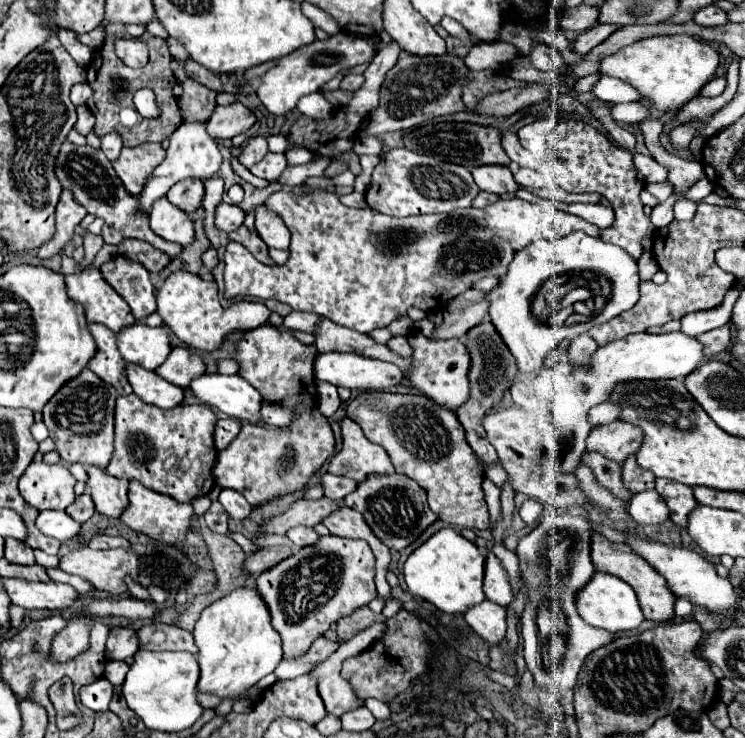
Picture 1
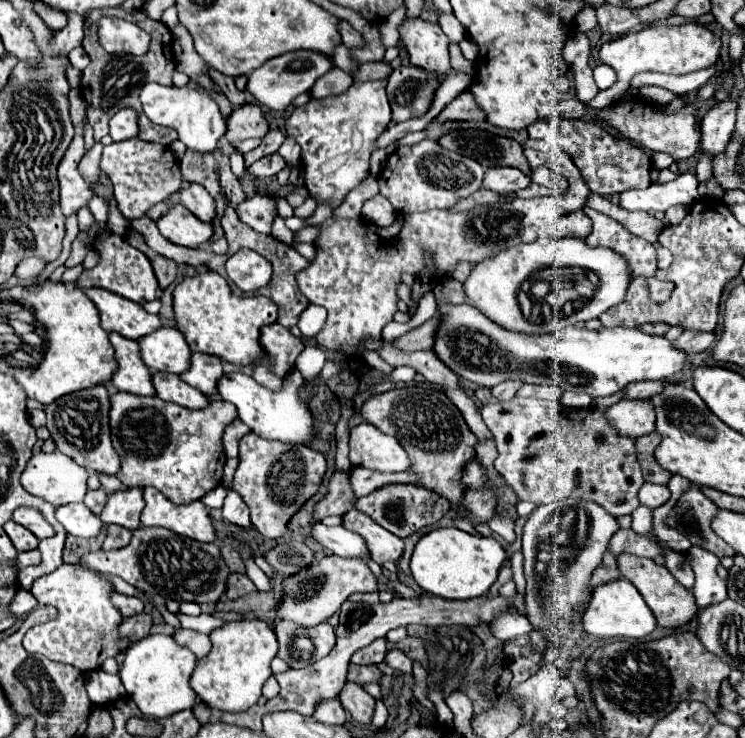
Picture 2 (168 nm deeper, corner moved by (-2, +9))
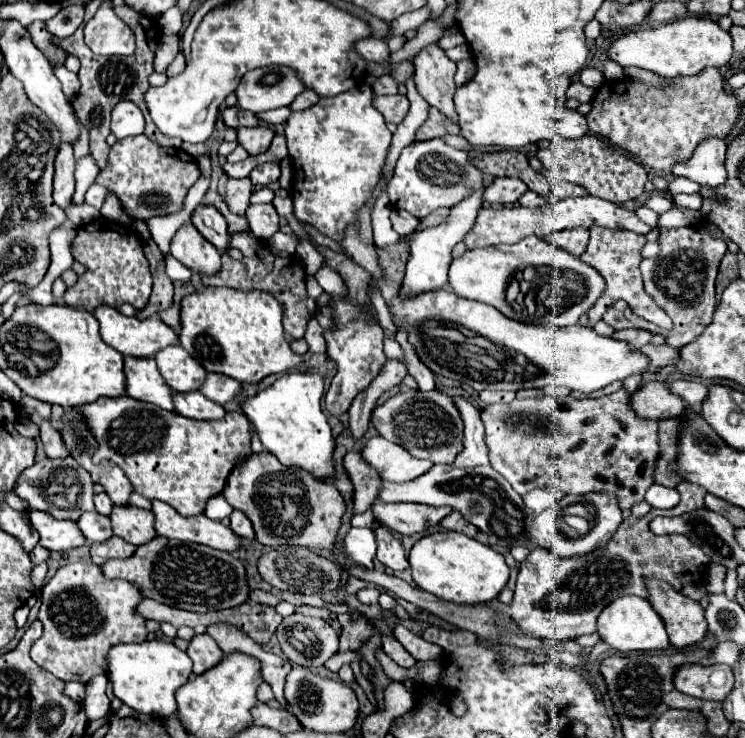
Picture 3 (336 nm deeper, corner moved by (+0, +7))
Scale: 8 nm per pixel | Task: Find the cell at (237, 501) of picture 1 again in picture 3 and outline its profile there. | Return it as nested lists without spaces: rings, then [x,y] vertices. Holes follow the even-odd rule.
[[[234,511],[234,513],[230,515],[230,529],[232,529],[238,537],[254,539],[252,523],[248,523],[248,517],[246,517],[242,511]]]

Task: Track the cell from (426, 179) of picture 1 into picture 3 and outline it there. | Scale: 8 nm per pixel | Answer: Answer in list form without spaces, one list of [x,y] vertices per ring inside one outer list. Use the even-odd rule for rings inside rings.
[[[444,139],[414,141],[402,149],[396,163],[396,175],[388,185],[390,205],[394,209],[404,209],[414,217],[422,219],[438,207],[452,207],[468,191],[474,191],[482,183],[482,173],[468,163],[468,153],[458,151],[444,143]]]

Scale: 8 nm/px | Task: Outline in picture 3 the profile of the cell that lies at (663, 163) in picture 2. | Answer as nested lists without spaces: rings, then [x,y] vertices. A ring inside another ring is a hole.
[[[706,139],[696,149],[696,155],[688,163],[678,163],[674,167],[674,175],[716,189],[726,181],[724,155],[726,155],[724,139]]]

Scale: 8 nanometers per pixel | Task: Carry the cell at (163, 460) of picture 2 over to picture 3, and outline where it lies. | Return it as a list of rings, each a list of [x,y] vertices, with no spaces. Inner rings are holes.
[[[132,397],[120,399],[100,399],[100,403],[88,403],[82,409],[84,421],[98,441],[98,449],[94,453],[94,463],[112,461],[116,463],[126,477],[130,479],[136,493],[154,501],[164,501],[174,507],[182,517],[200,515],[206,509],[208,499],[222,493],[230,471],[244,459],[252,455],[250,449],[250,423],[242,413],[228,413],[224,419],[216,423],[204,423],[196,419],[184,419],[178,413],[164,411],[150,403],[140,403]]]

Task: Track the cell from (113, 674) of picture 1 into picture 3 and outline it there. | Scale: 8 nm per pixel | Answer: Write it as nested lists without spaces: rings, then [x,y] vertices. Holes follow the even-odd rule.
[[[98,675],[98,677],[94,677],[86,683],[86,697],[82,701],[82,707],[84,707],[86,717],[90,721],[104,717],[110,709],[110,701],[108,701],[108,695],[106,695],[106,685],[108,685],[106,675]]]

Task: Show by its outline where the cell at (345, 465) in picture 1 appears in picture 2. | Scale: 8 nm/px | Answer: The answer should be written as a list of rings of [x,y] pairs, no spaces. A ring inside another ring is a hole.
[[[370,423],[352,427],[350,463],[352,467],[366,467],[382,473],[398,473],[410,467],[408,453],[400,447],[398,439],[384,435]]]

